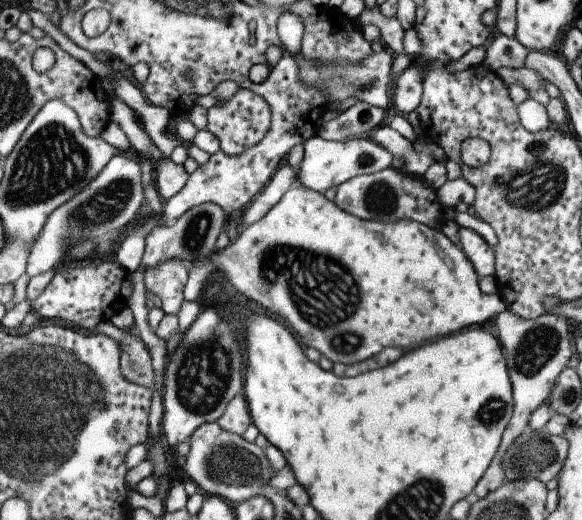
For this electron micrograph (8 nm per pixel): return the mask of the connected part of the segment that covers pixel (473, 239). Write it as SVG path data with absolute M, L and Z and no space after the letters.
M460 228L458 236L460 236L460 248L462 252L466 252L466 258L470 260L478 278L482 280L486 276L494 276L496 258L494 258L494 250L486 244L486 240L480 234L466 228Z

